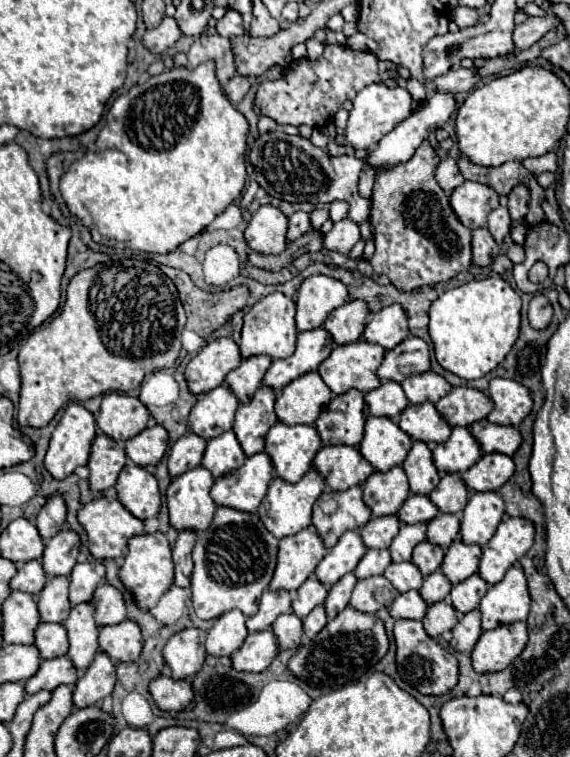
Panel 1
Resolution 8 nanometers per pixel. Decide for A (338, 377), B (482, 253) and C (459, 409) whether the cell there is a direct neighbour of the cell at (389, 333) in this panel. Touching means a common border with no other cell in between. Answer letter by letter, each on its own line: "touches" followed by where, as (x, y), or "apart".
A: touches (373, 343)
B: apart
C: apart

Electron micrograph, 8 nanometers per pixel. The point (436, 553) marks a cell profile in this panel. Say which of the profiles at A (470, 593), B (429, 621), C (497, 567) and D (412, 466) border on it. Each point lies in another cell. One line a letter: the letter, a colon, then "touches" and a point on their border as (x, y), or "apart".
A: apart
B: apart
C: apart
D: apart

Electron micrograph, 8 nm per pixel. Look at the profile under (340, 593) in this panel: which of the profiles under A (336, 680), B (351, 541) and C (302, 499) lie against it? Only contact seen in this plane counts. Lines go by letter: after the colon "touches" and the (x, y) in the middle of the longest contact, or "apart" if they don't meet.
A: touches (339, 612)
B: touches (340, 577)
C: apart

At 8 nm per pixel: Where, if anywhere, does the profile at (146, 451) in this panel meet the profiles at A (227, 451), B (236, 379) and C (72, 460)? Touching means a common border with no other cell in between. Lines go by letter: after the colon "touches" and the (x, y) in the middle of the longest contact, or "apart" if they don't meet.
A: apart
B: apart
C: apart

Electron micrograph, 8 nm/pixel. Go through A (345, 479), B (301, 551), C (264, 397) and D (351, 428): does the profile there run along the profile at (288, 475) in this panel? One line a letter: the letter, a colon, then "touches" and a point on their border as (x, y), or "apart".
A: touches (314, 455)
B: apart
C: touches (265, 435)
D: touches (318, 435)

